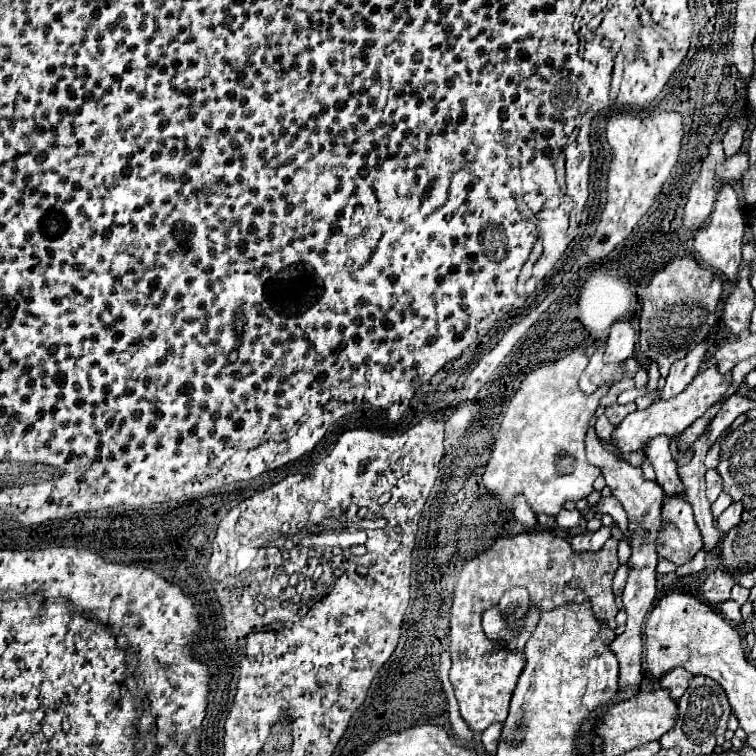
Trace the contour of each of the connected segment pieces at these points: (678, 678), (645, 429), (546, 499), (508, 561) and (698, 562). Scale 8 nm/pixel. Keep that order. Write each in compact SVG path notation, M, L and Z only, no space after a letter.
M673 668L671 672L663 674L663 676L657 680L657 684L659 684L659 688L669 690L671 698L677 700L679 696L683 696L683 692L685 692L685 688L687 688L687 680L691 680L691 674L689 674L689 672L683 672L683 668Z
M709 366L705 372L697 374L693 378L693 382L679 396L675 396L671 400L657 400L647 410L637 410L631 416L627 416L627 420L623 420L623 424L619 424L615 428L615 432L611 434L609 444L617 448L619 456L623 456L623 454L631 454L631 452L645 452L647 442L653 440L655 436L669 436L669 438L679 436L697 418L701 418L709 406L717 404L723 398L729 384L731 384L731 374L719 374L717 368Z
M577 346L569 350L563 360L537 366L525 374L519 390L507 402L481 482L489 492L505 500L509 508L513 506L515 494L525 494L535 514L557 516L567 500L579 502L591 494L593 482L601 472L587 462L583 440L589 420L595 416L599 400L607 394L609 386L605 384L589 396L583 394L577 378L585 366L585 348Z
M523 532L511 538L497 538L495 544L471 558L457 580L453 604L451 604L451 684L455 688L455 698L459 702L459 712L469 730L483 732L495 722L503 722L507 718L507 704L513 696L519 672L523 670L525 656L515 656L491 640L485 638L481 628L481 614L487 608L497 606L499 598L505 590L516 586L525 586L541 610L549 610L559 604L583 602L591 600L595 616L605 620L611 628L615 628L617 604L611 592L611 582L617 562L617 546L619 542L609 538L599 552L575 554L571 544L563 538L545 534L545 532Z
M700 550L698 553L696 553L691 561L677 568L678 575L685 577L702 571L705 566L705 555L704 550Z

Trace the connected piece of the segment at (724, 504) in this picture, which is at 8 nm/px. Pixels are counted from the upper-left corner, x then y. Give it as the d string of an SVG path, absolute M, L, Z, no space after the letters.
M721 492L721 494L719 494L719 498L711 504L711 512L713 512L713 516L717 518L725 508L729 508L729 504L731 504L731 502L733 502L733 500L731 500L731 496L727 496L725 492Z

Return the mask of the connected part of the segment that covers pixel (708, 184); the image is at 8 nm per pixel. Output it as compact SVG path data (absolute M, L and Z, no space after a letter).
M714 140L708 147L707 158L701 164L699 178L693 182L693 188L689 192L689 200L685 204L685 218L683 218L685 228L697 230L711 216L715 196L717 196L715 164L719 164L723 160L725 160L725 154L723 154L722 140Z

